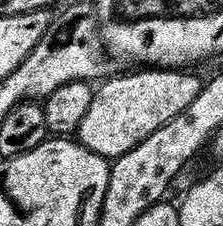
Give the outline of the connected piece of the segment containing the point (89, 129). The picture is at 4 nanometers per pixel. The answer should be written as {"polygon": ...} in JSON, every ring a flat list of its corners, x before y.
{"polygon":[[151,67,134,71,138,72,130,72,127,76,111,75,94,88,92,106,88,106,76,133,78,143,88,150,107,158,132,150,132,146,148,138,152,130,160,130,164,122,176,118,176,114,200,94,203,85,190,70]]}

